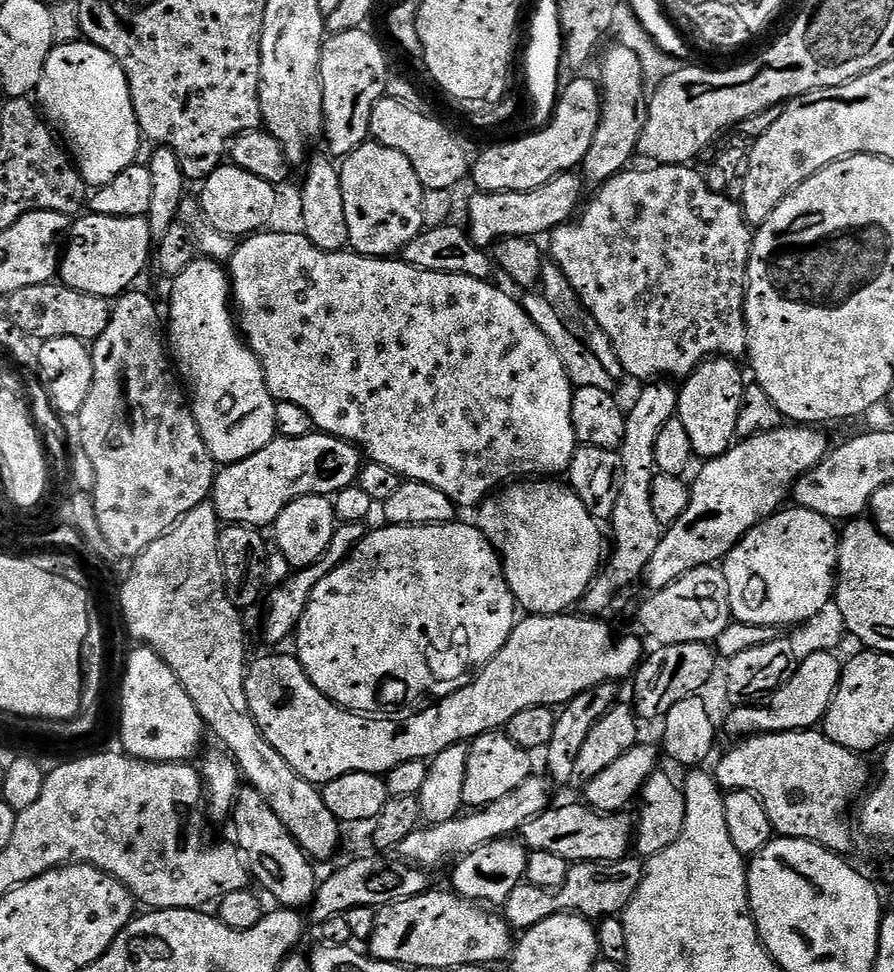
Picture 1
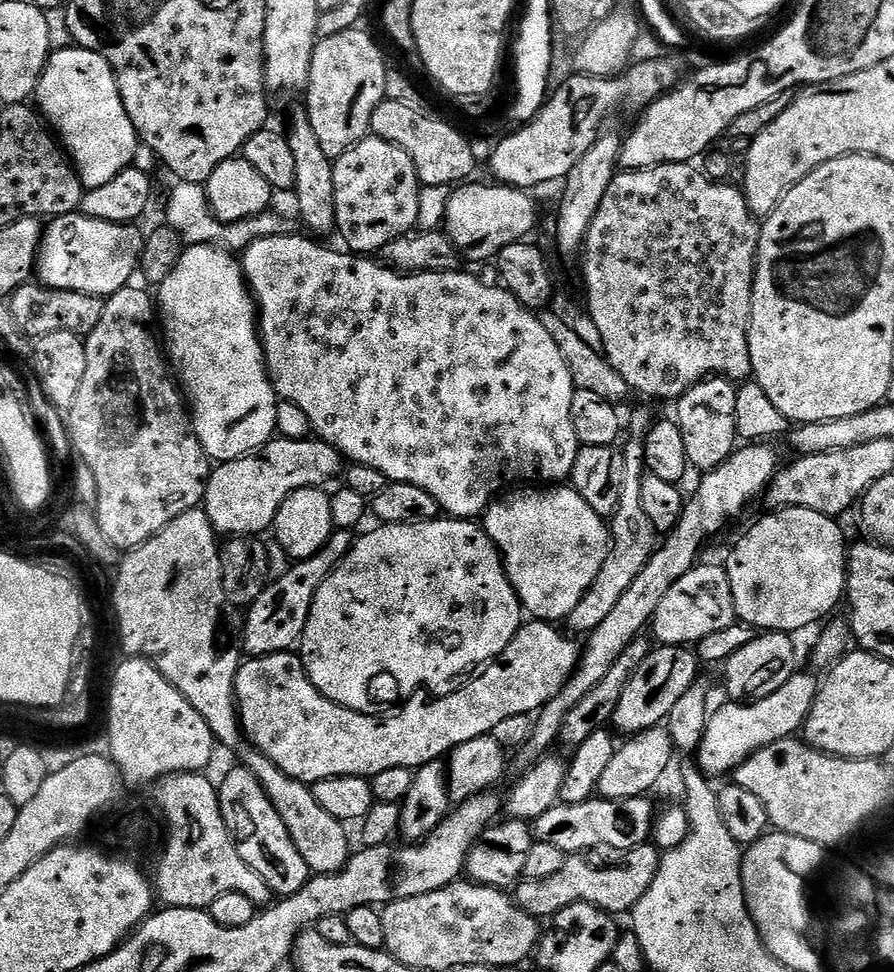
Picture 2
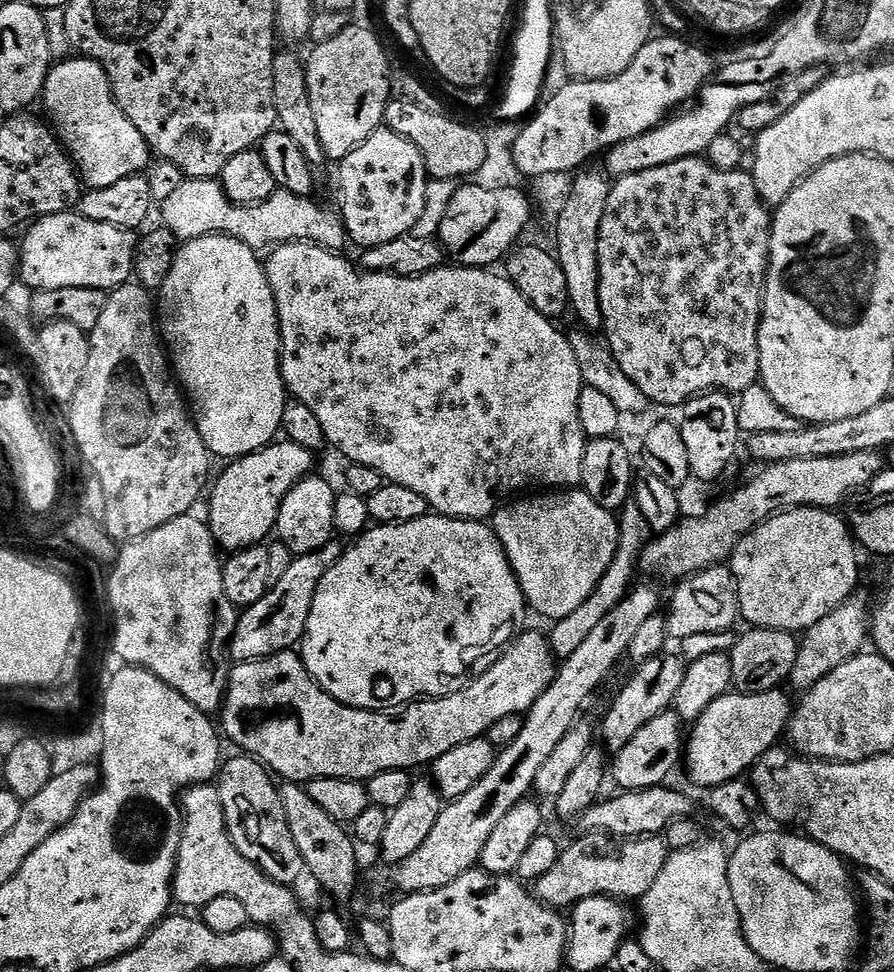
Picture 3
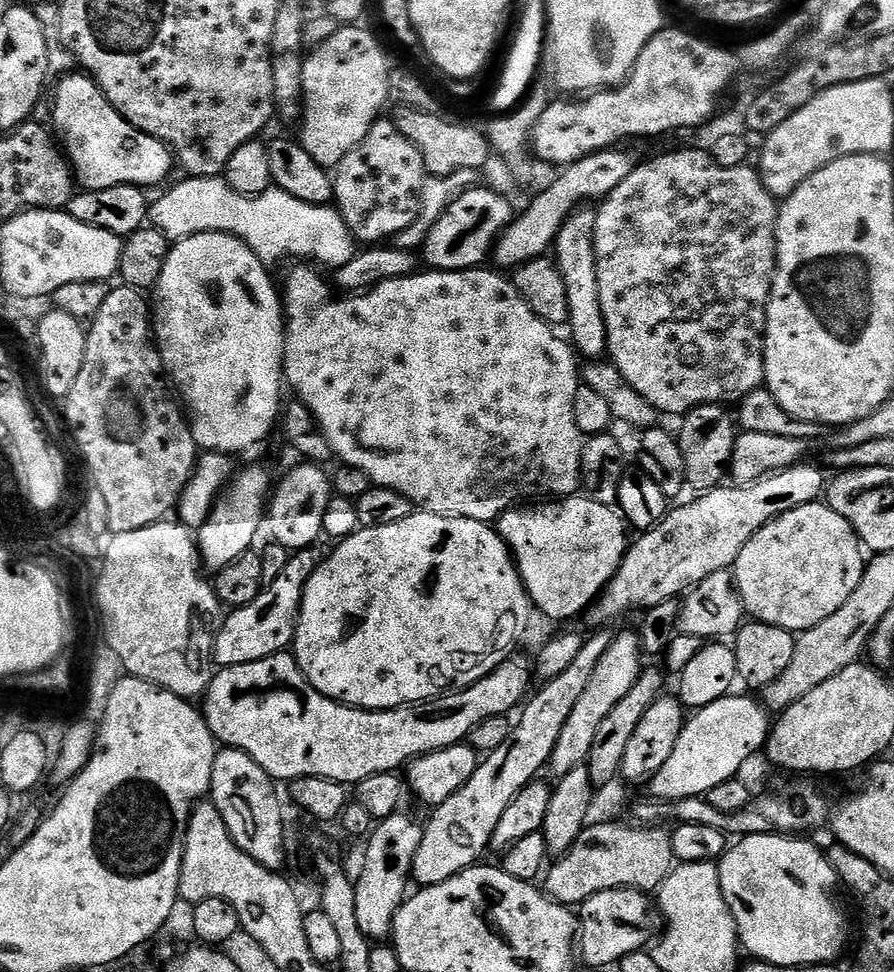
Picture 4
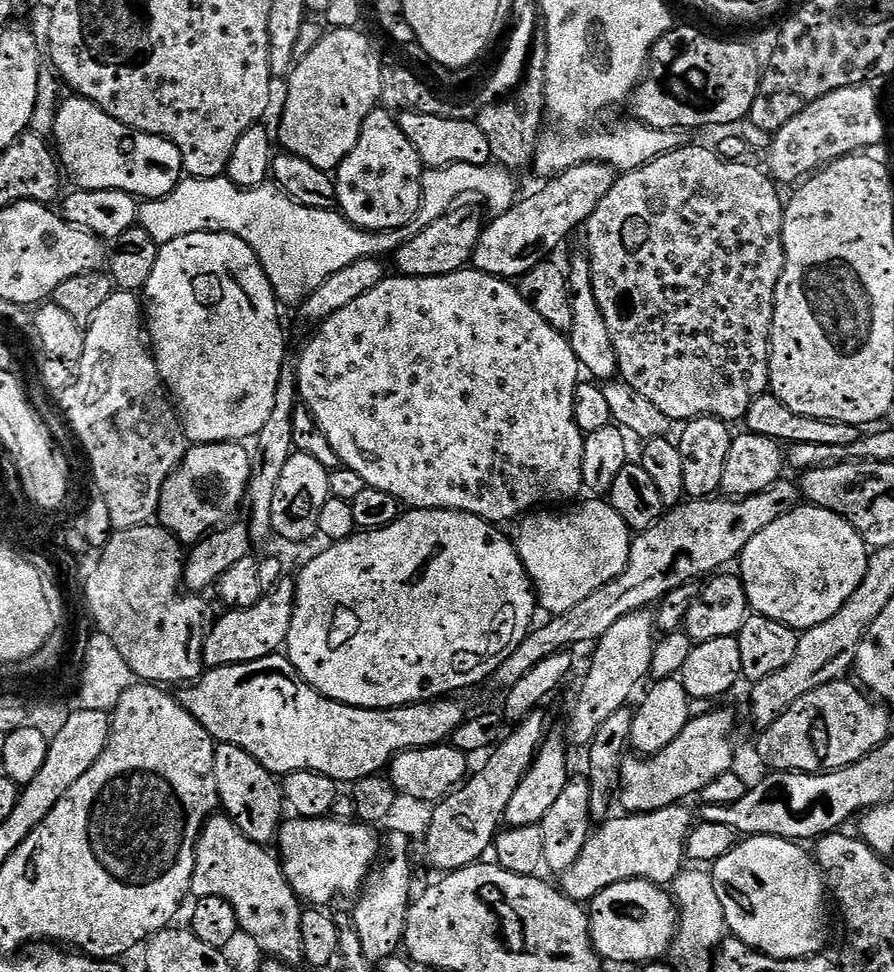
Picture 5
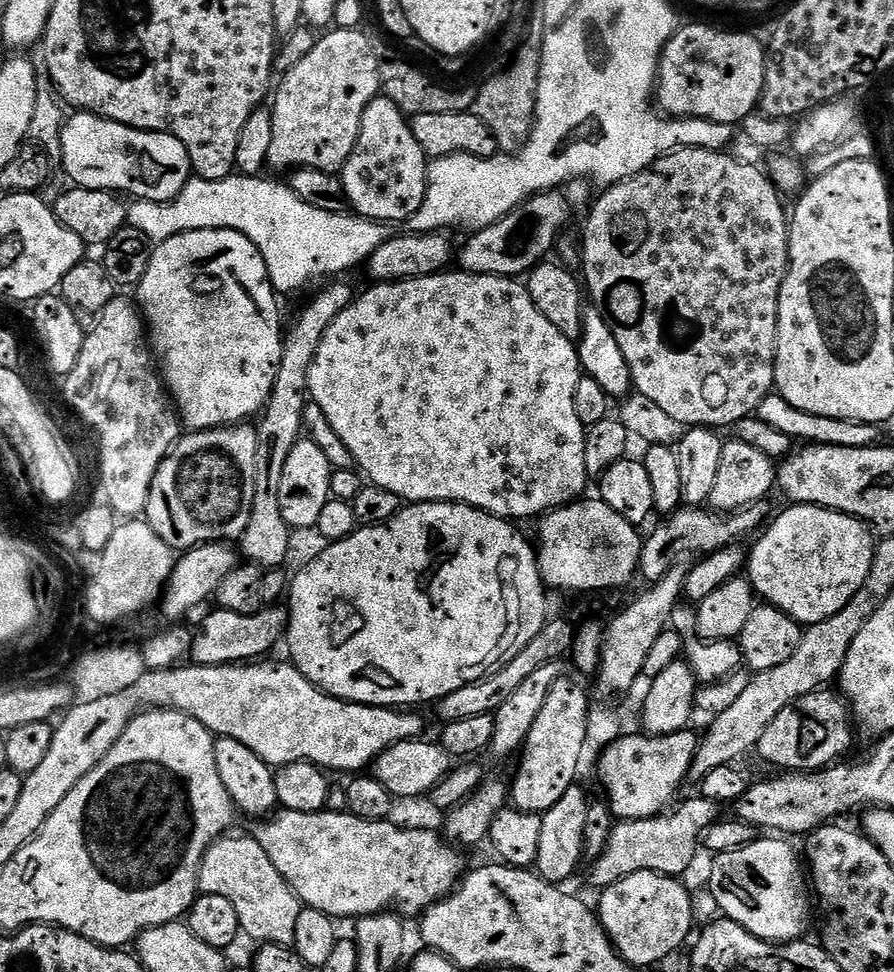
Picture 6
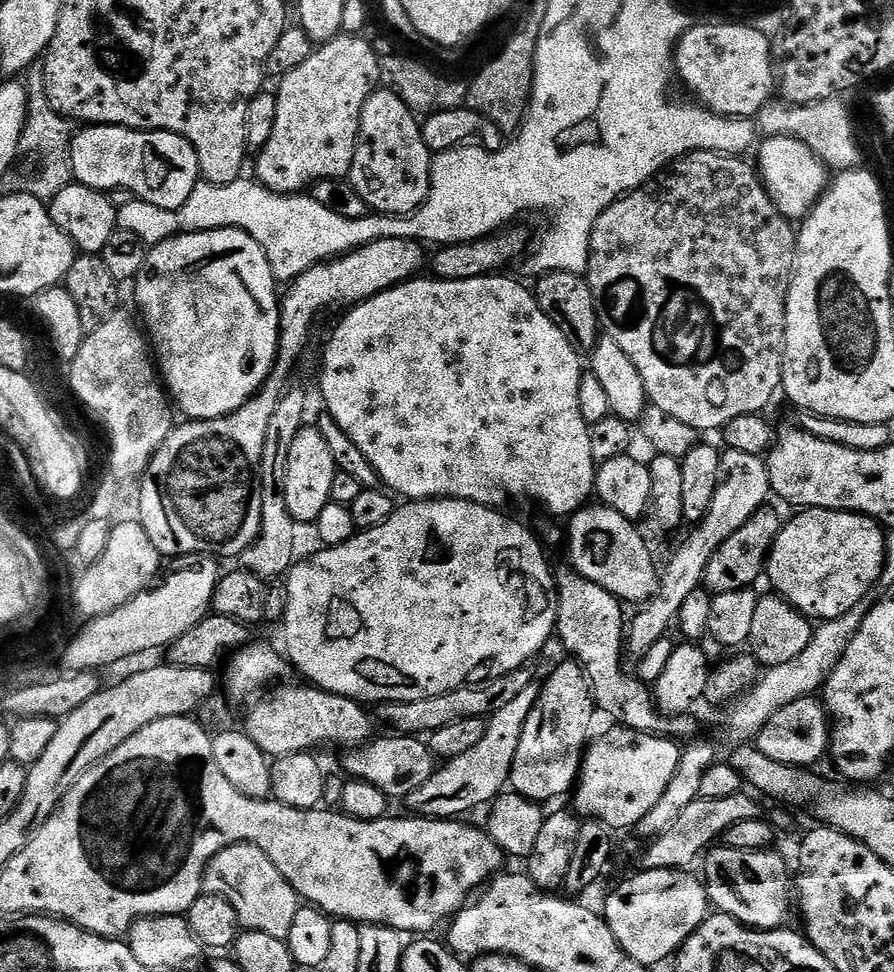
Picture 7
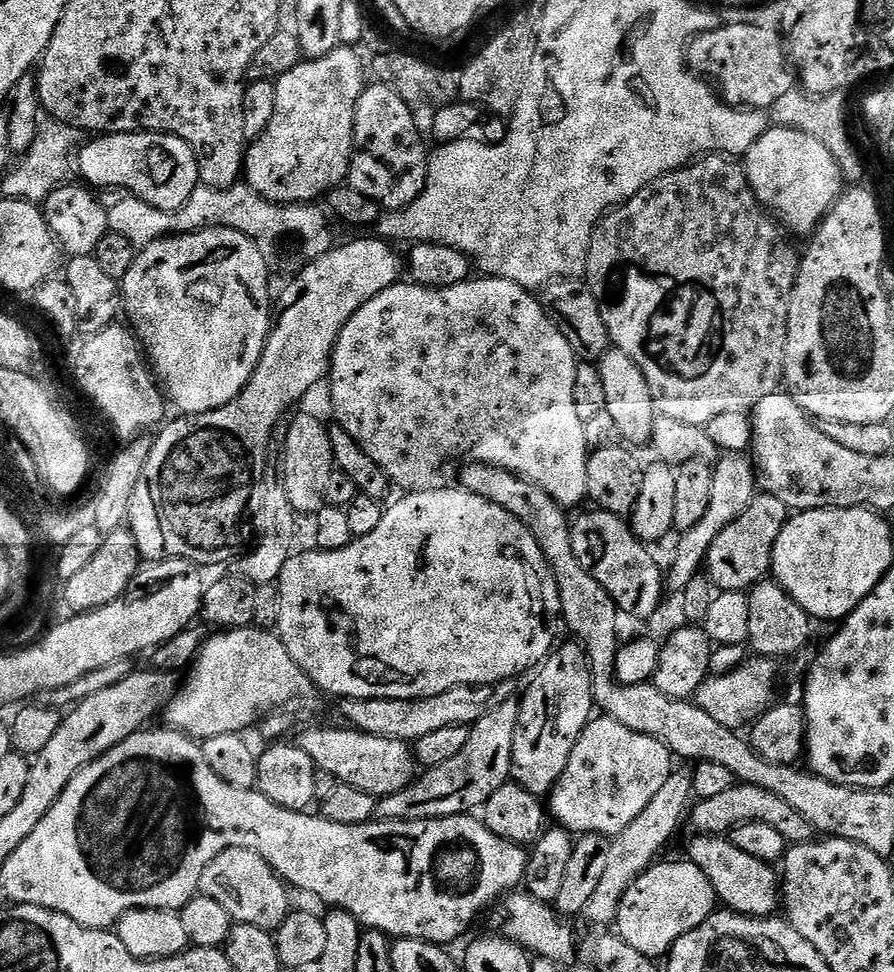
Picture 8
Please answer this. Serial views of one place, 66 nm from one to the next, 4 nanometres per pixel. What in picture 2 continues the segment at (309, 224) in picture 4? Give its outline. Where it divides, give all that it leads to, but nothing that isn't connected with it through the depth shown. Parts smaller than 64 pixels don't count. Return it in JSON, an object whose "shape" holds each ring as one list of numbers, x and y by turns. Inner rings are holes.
{"shape":[[183,182,175,185,177,188,168,196,167,227,175,230,185,245,214,244,229,250,243,250,255,240,267,236,278,236,285,231,284,224,275,216,275,211,269,210,261,216,255,216,242,222,227,224,213,216,208,206,208,193,199,184,186,184]]}

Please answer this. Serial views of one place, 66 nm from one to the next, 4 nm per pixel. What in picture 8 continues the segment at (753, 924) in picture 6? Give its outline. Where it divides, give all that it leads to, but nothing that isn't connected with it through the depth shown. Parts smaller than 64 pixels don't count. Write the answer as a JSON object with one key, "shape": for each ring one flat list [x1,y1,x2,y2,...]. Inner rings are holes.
{"shape":[[697,835,695,839,686,852,687,859,697,864,706,878,710,878,716,899,725,909,740,912,743,916,772,916,775,908,777,911,778,872,773,865,750,858,746,850,738,850,738,846,724,836]]}

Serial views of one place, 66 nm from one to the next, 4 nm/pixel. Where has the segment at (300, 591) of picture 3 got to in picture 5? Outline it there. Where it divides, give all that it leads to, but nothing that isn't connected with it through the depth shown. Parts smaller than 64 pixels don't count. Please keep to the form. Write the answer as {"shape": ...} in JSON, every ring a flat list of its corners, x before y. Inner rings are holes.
{"shape":[[284,576,281,577,281,579,282,580,275,586,274,590,272,591,271,589,268,593,265,593,265,596,260,599,254,607,248,607,246,609,231,609,230,611,223,613,224,616,215,624,213,630,211,627,211,630,205,635,203,646,203,658,207,667,220,668,230,664,244,664,246,661,257,661,258,658,275,655,287,643,290,626,293,622,293,606,296,604,296,585,291,577]]}

